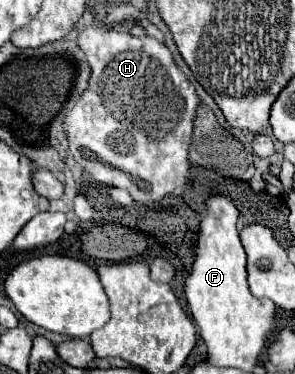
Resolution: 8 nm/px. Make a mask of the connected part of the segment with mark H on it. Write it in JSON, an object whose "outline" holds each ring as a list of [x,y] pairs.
{"outline":[[[89,27],[77,39],[81,49],[87,53],[87,61],[91,65],[91,79],[89,89],[83,93],[83,97],[63,121],[71,153],[75,155],[75,159],[79,157],[81,149],[95,153],[97,159],[105,161],[105,165],[111,165],[107,167],[105,183],[101,184],[127,189],[139,204],[160,201],[171,195],[175,189],[187,183],[193,119],[197,107],[201,105],[199,95],[175,63],[171,51],[161,41],[149,35],[135,37],[125,31]]]}

